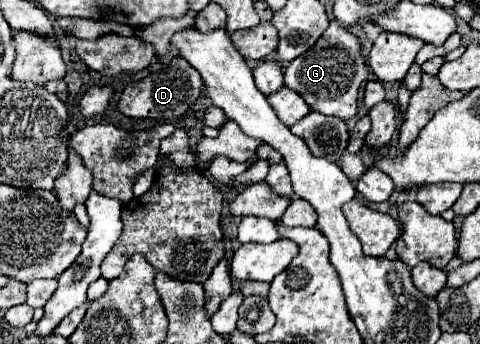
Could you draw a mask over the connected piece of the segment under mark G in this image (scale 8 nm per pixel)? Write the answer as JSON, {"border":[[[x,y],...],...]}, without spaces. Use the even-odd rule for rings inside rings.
{"border":[[[331,20],[329,28],[321,34],[315,46],[285,68],[285,86],[297,92],[315,112],[349,120],[357,114],[359,86],[363,80],[367,80],[367,74],[369,70],[365,64],[361,40],[343,28],[337,20]]]}

